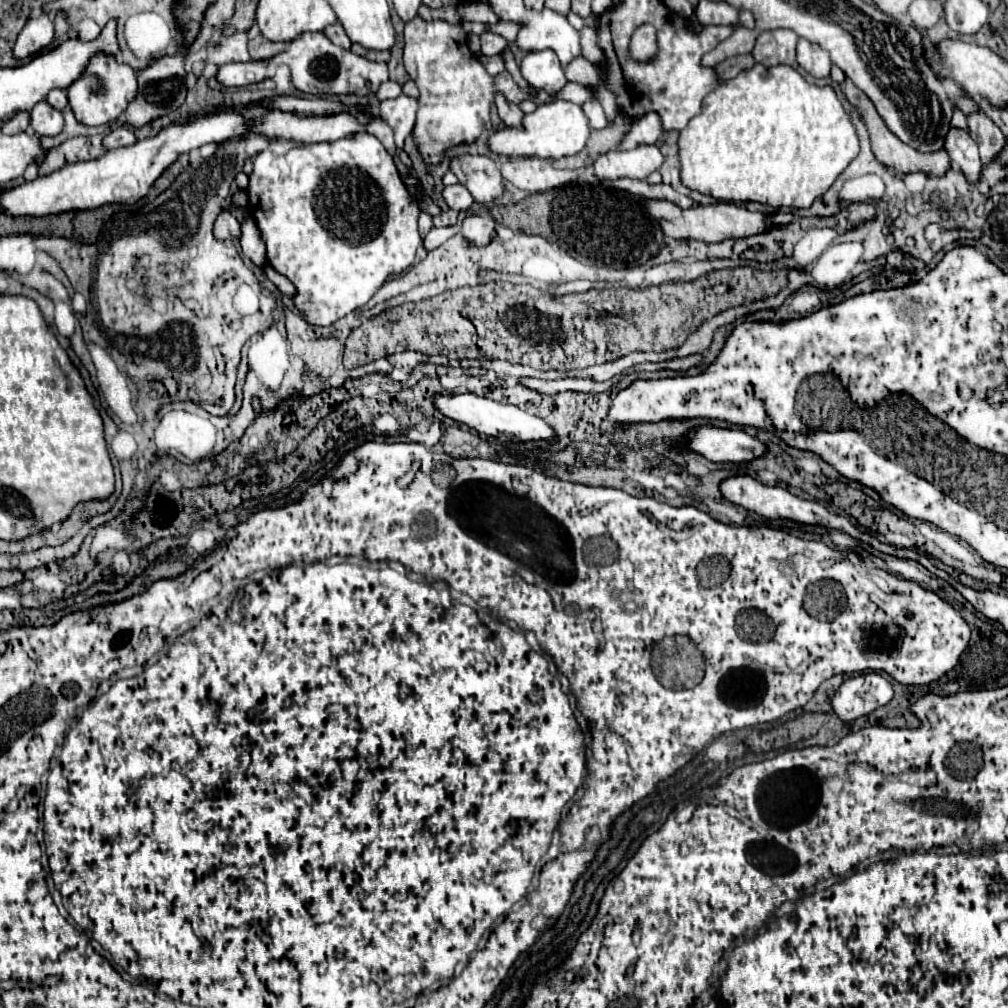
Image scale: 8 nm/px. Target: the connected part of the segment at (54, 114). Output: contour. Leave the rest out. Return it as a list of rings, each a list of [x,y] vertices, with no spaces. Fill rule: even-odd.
[[[40,100],[32,110],[32,128],[36,130],[38,136],[56,136],[62,132],[62,112],[54,110],[46,100]]]

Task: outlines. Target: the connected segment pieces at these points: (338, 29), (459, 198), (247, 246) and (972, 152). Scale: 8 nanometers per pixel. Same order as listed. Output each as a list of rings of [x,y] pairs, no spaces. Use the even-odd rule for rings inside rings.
[[[334,22],[334,24],[330,24],[330,26],[326,26],[324,28],[324,34],[336,44],[336,46],[342,46],[342,48],[346,48],[346,50],[350,50],[350,38],[346,36],[346,32],[344,32],[344,28],[342,28],[342,24],[340,22]]]
[[[462,184],[446,186],[444,192],[442,192],[442,196],[444,196],[446,204],[448,204],[452,210],[456,210],[456,212],[460,212],[460,210],[468,210],[468,208],[472,206],[472,202],[474,202],[472,194],[470,194]]]
[[[246,216],[242,222],[242,236],[240,236],[240,244],[242,244],[242,252],[256,264],[256,266],[264,266],[266,264],[266,244],[262,240],[260,228],[254,222],[252,216]]]
[[[950,128],[944,138],[944,148],[952,160],[952,168],[962,170],[968,182],[976,182],[982,168],[982,160],[978,156],[978,146],[970,138],[970,134],[960,128]]]

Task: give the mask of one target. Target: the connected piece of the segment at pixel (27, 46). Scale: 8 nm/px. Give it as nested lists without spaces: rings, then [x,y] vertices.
[[[40,12],[40,16],[28,18],[24,28],[20,30],[18,40],[14,44],[14,58],[28,58],[32,54],[38,54],[52,40],[54,40],[54,20],[46,12]]]

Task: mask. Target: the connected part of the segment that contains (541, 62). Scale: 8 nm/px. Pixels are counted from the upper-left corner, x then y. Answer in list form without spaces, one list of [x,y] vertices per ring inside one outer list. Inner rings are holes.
[[[552,50],[528,52],[520,64],[520,72],[532,88],[548,94],[556,94],[566,84],[562,66]]]

